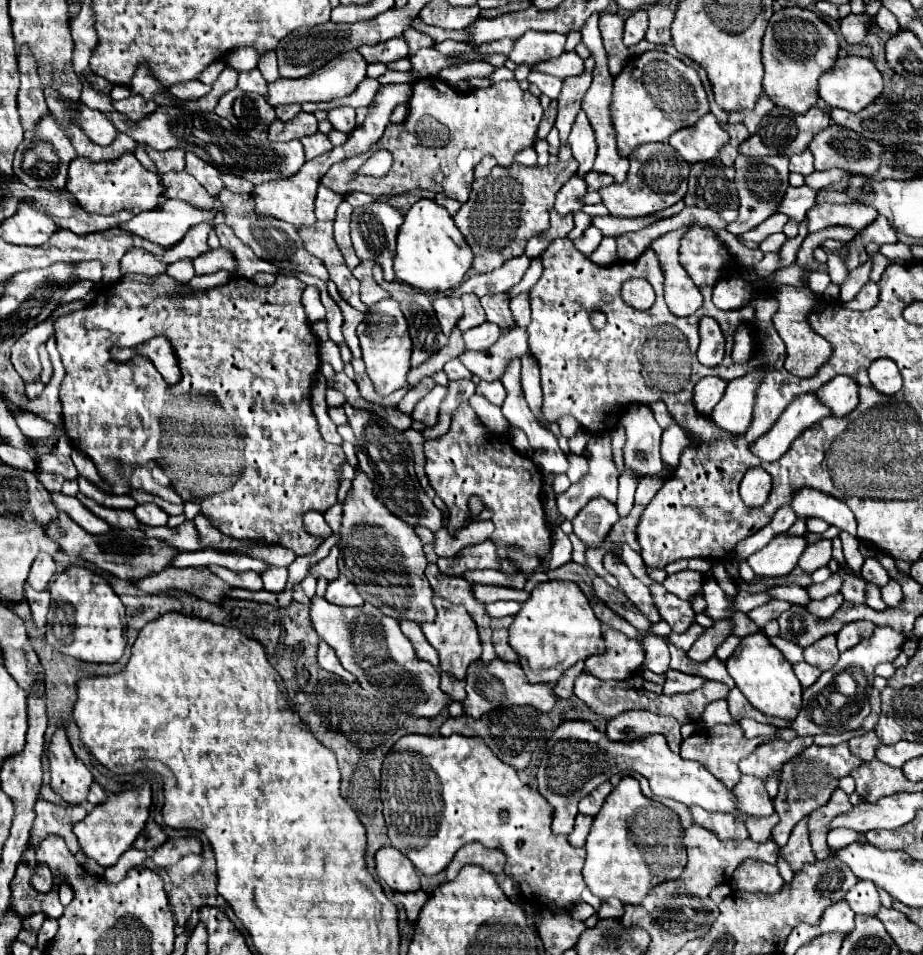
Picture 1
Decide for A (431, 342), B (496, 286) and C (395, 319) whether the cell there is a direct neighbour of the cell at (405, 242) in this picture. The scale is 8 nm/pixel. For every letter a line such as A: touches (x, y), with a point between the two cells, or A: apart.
A: touches (413, 286)
B: touches (457, 287)
C: apart

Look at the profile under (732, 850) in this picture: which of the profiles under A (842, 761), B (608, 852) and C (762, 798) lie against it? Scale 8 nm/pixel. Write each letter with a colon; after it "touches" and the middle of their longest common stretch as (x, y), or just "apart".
A: touches (775, 842)
B: touches (686, 854)
C: apart

